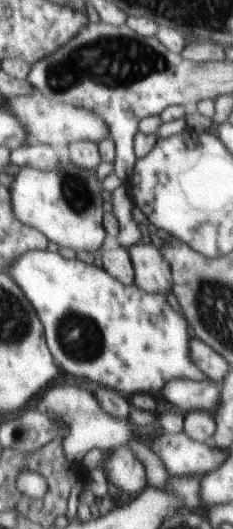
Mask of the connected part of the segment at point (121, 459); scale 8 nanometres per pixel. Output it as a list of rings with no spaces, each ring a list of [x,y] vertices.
[[[121,446],[110,453],[106,476],[116,488],[126,494],[142,494],[149,484],[147,468],[128,446]]]

